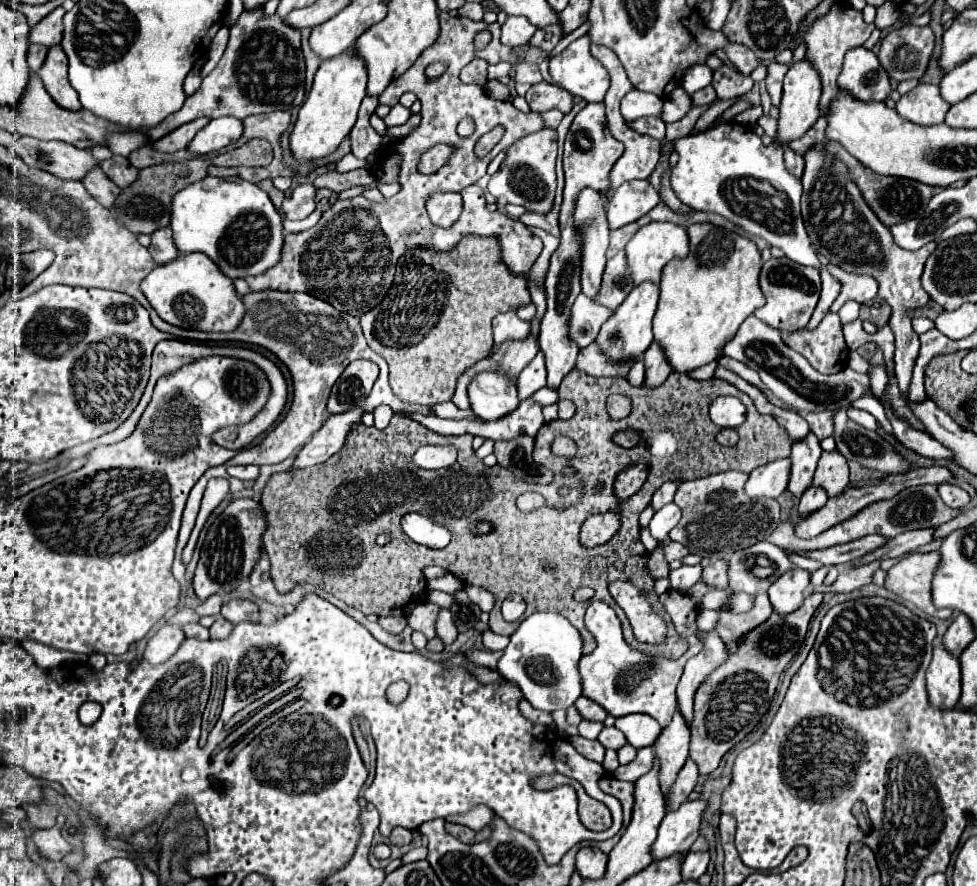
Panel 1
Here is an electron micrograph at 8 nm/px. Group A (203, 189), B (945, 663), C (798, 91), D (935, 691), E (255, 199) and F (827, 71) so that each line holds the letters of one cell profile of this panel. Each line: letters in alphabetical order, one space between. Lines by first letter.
A E
B D
C
F

